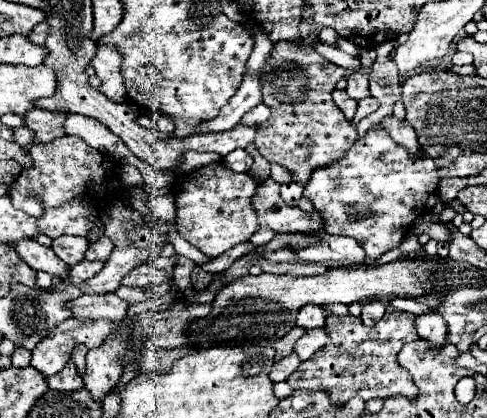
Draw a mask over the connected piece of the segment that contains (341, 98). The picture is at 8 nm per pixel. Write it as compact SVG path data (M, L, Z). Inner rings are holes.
M336 90L336 92L332 94L332 98L334 98L336 106L344 112L344 116L346 116L348 120L352 120L352 118L354 118L354 112L356 112L356 108L358 108L358 102L352 100L344 90Z

